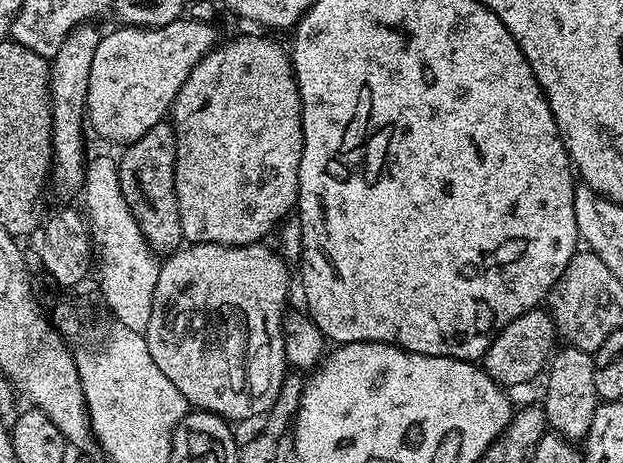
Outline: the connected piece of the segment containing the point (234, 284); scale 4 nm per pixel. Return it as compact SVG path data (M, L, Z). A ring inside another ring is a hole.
M211 242L186 244L161 263L159 278L156 280L155 294L152 300L152 314L149 317L145 332L148 356L152 356L152 360L156 363L156 368L160 368L160 372L164 372L164 376L168 376L168 380L172 380L172 384L176 384L176 388L180 388L180 392L191 407L207 410L209 414L219 414L219 416L234 424L244 421L245 418L258 418L259 416L269 415L276 406L276 403L268 396L260 398L260 402L264 402L264 406L246 406L246 390L242 388L244 386L242 356L244 356L244 346L246 346L246 328L248 328L248 324L254 326L254 318L270 318L270 322L282 322L284 317L284 309L282 310L282 282L280 279L274 278L274 256L276 257L275 251L270 251L266 244L255 244L253 246L217 246Z

